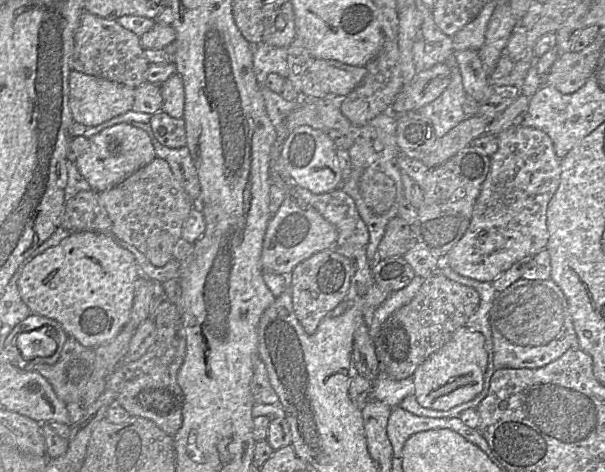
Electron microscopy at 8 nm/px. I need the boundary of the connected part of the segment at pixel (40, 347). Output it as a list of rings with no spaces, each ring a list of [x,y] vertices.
[[[51,326],[24,332],[16,339],[16,346],[24,359],[50,357],[57,350],[58,334]]]

